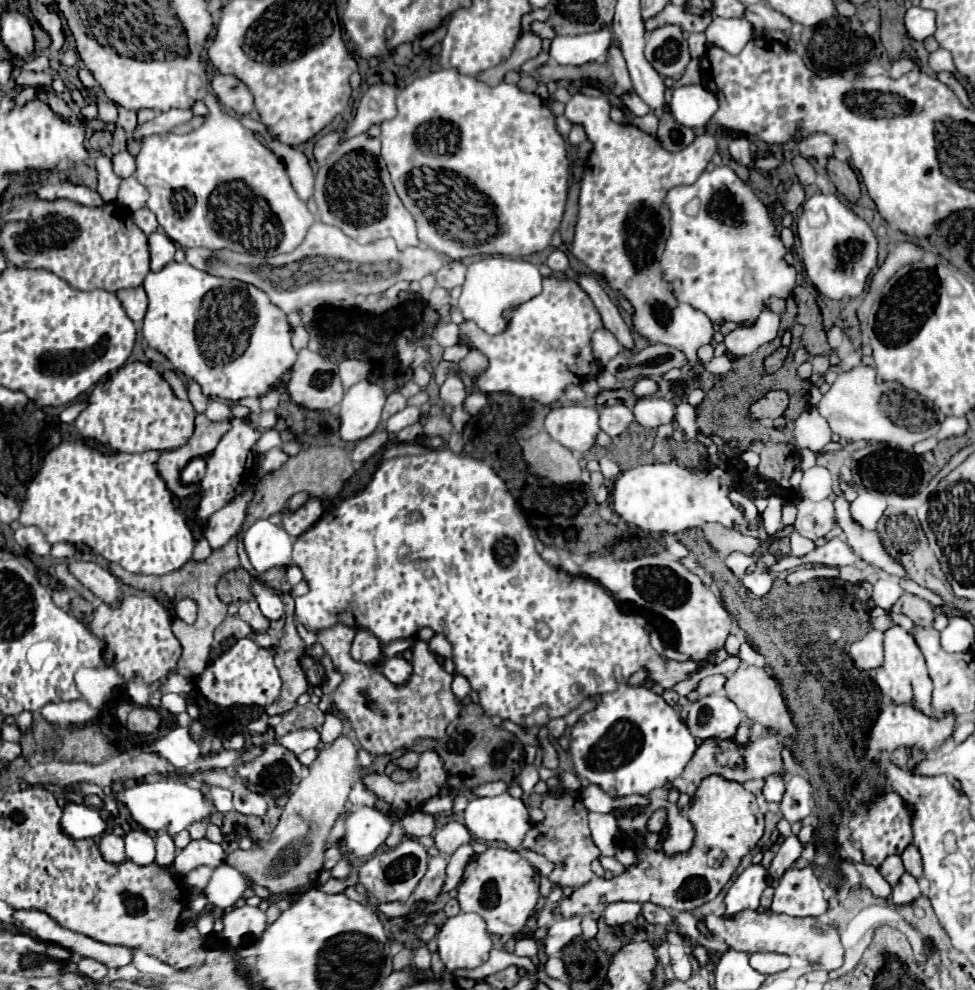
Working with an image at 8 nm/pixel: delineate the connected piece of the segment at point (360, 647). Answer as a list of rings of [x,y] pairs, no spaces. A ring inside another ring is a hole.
[[[359,629],[355,639],[353,639],[351,657],[355,657],[361,663],[375,663],[375,661],[379,661],[379,639],[373,633]]]

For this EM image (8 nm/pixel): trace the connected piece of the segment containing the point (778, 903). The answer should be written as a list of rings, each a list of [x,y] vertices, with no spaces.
[[[811,867],[785,871],[775,889],[771,911],[793,917],[817,917],[827,911],[823,889]]]

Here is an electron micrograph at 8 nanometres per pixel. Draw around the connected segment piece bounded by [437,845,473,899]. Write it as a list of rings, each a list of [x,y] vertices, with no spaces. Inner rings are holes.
[[[461,845],[449,859],[449,865],[447,865],[447,877],[445,877],[445,883],[441,887],[441,893],[437,899],[441,899],[445,893],[449,893],[451,889],[457,887],[457,883],[461,881],[461,875],[463,875],[463,869],[465,869],[465,863],[469,863],[471,859],[471,845]]]

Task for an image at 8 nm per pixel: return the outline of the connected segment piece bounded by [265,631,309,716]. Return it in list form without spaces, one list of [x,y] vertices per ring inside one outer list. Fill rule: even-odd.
[[[283,631],[273,655],[275,667],[279,669],[279,675],[283,679],[283,689],[279,699],[265,709],[268,716],[283,715],[289,709],[293,709],[297,697],[307,691],[309,683],[299,665],[299,659],[303,657],[303,653],[305,653],[305,643],[299,637],[299,633],[293,637]]]

